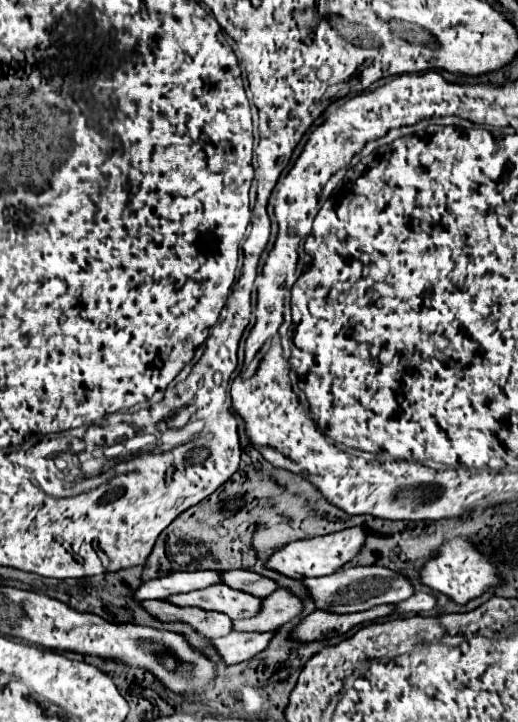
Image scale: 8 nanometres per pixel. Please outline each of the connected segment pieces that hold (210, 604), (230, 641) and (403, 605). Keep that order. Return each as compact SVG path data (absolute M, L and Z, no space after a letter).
M222 583L210 585L206 589L182 593L182 595L170 595L164 601L178 605L178 607L198 607L198 609L206 609L206 611L226 613L230 619L254 617L262 605L262 599L236 591L236 589L230 589Z
M232 631L224 637L210 639L210 645L222 657L224 665L236 665L236 663L248 661L254 655L258 655L270 643L272 635L274 635L272 631L270 633L238 633L238 631Z
M414 593L410 599L396 603L396 613L406 615L406 613L418 613L418 611L430 611L436 605L436 599L430 597L430 593Z

